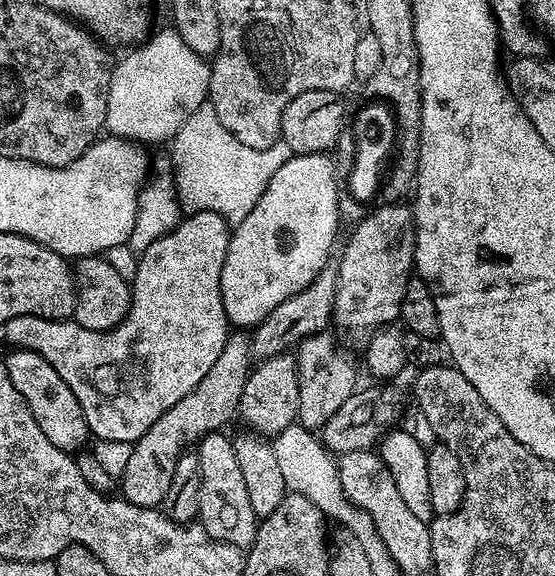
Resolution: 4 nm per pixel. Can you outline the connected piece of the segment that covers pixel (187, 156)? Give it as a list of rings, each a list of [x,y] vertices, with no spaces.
[[[210,103],[197,107],[185,123],[181,124],[174,138],[169,142],[169,160],[175,178],[175,194],[184,214],[213,211],[221,215],[227,224],[234,227],[257,207],[257,199],[265,195],[269,179],[277,175],[283,164],[293,156],[290,147],[282,139],[268,149],[245,147],[241,139],[229,135],[217,119]]]

